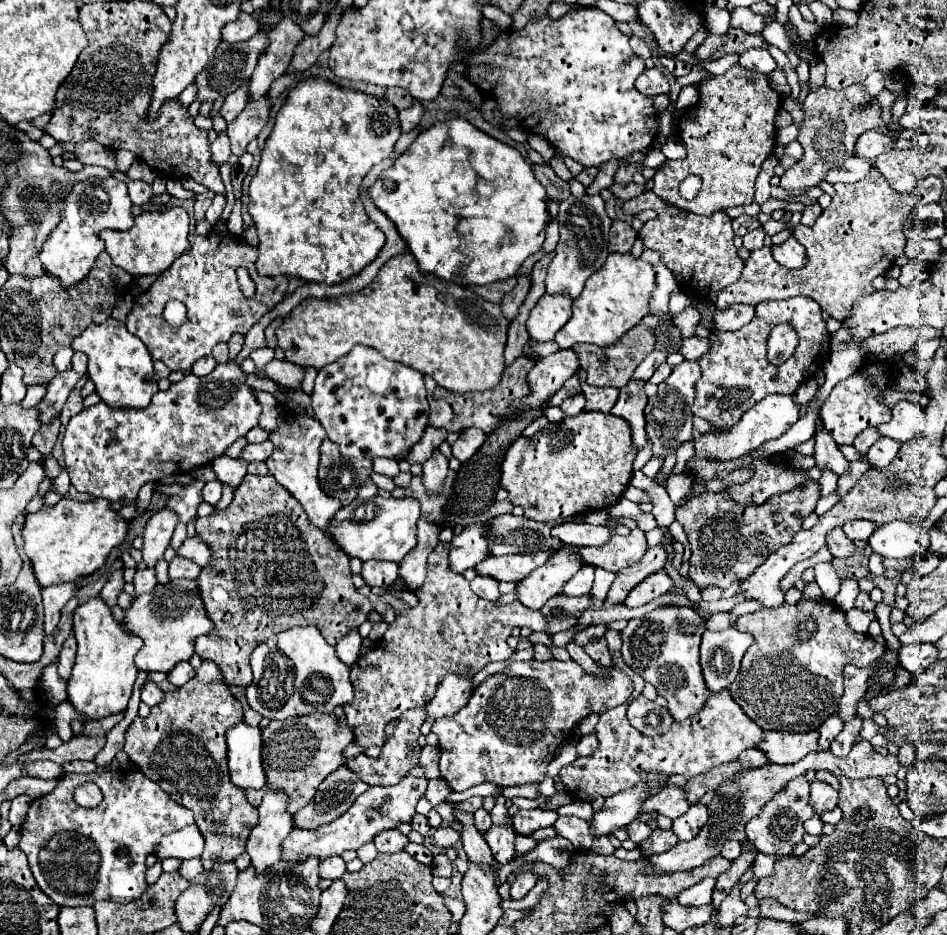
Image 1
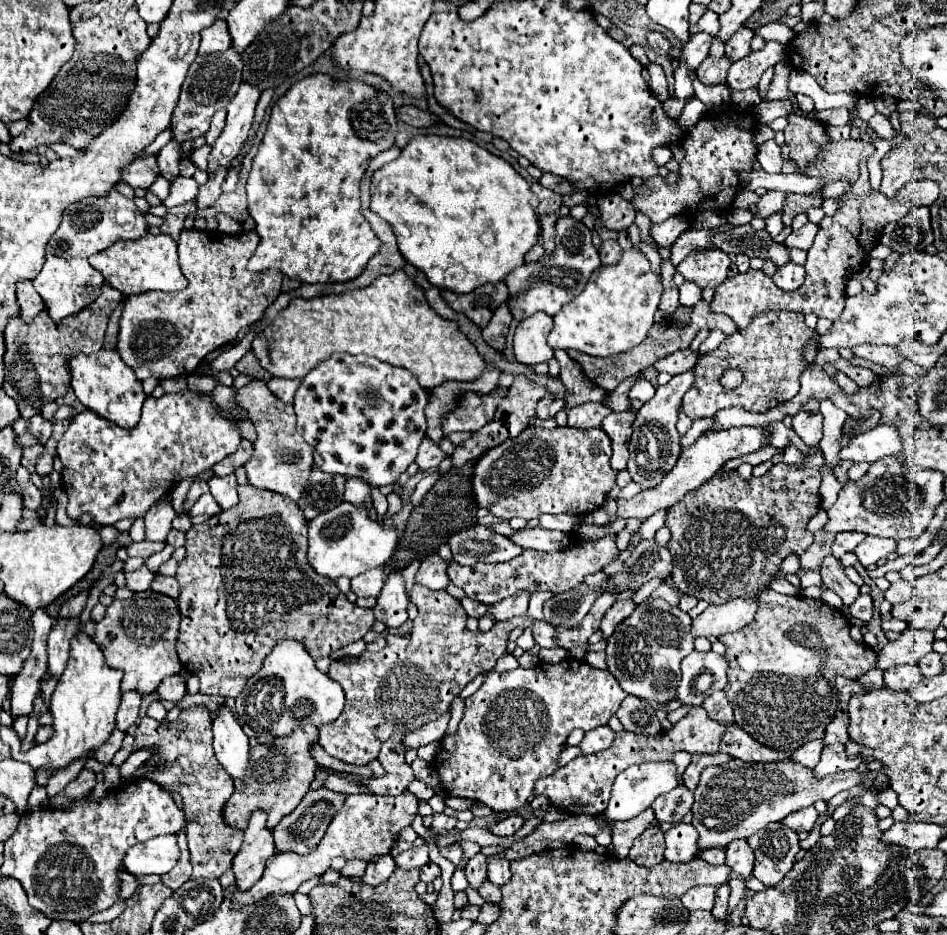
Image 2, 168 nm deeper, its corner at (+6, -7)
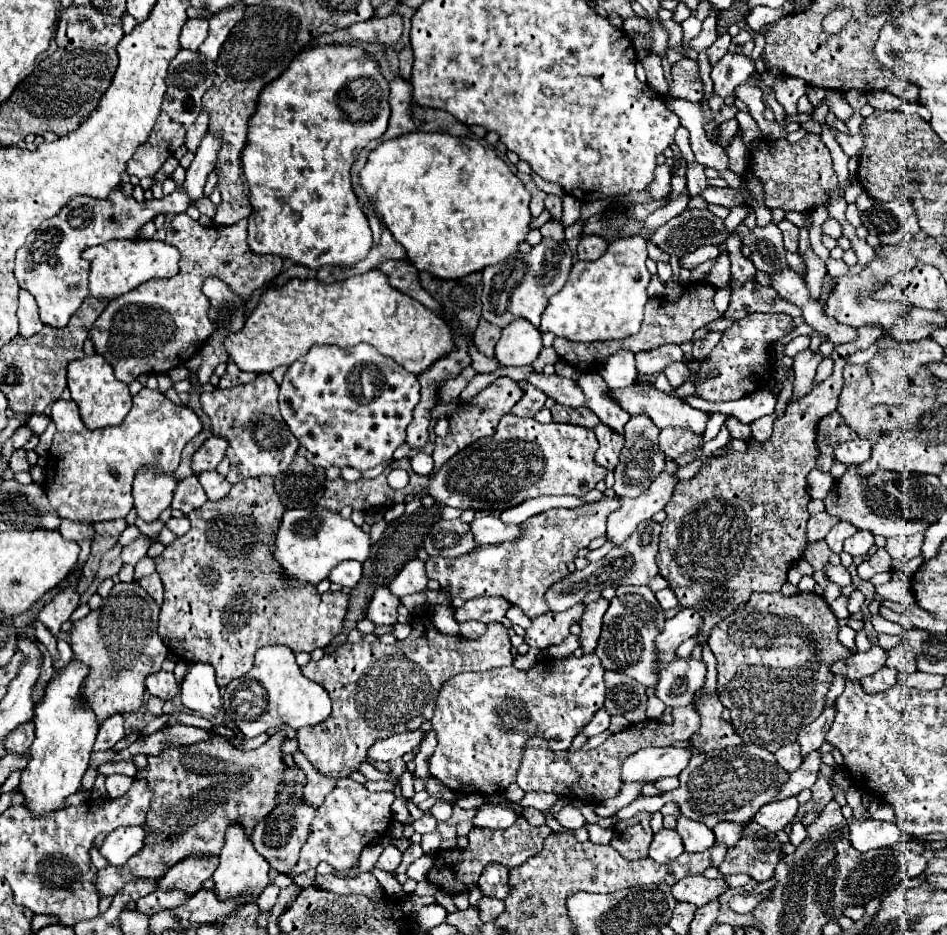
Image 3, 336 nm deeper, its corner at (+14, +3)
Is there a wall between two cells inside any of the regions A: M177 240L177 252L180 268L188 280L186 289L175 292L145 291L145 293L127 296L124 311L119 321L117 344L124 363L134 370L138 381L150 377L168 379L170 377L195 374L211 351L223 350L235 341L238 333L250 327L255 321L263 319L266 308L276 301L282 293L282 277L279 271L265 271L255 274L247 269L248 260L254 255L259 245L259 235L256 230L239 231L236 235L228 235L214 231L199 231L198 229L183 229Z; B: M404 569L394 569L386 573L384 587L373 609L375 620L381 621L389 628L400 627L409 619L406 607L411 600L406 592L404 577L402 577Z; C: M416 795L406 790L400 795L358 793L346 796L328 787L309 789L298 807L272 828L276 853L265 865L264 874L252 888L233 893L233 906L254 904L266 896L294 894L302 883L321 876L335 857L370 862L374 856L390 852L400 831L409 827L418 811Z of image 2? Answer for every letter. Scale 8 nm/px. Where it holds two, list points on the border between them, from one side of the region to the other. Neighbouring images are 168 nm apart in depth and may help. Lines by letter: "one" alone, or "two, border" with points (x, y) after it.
A: one
B: one
C: two, border (347, 796), (327, 825), (324, 834), (316, 846), (304, 854), (291, 850), (277, 852)

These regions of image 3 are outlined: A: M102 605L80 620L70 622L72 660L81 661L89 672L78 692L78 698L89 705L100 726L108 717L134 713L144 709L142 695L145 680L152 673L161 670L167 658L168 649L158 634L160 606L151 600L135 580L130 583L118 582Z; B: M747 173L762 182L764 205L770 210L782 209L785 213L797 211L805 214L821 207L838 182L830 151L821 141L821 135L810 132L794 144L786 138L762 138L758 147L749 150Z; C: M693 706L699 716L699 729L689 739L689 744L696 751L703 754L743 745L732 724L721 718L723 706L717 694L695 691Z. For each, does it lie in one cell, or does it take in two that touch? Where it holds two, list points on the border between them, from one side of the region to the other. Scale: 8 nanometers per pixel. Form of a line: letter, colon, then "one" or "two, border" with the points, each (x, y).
A: one
B: one
C: one

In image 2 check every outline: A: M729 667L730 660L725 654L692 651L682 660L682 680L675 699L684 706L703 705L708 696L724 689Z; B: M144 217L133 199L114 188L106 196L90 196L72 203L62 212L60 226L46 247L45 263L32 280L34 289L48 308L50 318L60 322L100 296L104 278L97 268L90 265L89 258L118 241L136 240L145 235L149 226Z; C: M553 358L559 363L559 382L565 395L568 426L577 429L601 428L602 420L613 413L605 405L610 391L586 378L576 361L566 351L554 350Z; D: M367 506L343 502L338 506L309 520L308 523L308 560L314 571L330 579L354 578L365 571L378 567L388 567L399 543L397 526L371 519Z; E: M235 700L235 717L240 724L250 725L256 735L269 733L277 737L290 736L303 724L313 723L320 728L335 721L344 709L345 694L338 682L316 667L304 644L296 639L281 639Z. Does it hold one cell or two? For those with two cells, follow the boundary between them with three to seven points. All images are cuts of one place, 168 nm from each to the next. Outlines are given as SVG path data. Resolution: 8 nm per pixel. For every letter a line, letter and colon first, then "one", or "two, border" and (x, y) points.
A: one
B: one
C: two, border (604, 402), (586, 401), (567, 410)
D: one
E: one

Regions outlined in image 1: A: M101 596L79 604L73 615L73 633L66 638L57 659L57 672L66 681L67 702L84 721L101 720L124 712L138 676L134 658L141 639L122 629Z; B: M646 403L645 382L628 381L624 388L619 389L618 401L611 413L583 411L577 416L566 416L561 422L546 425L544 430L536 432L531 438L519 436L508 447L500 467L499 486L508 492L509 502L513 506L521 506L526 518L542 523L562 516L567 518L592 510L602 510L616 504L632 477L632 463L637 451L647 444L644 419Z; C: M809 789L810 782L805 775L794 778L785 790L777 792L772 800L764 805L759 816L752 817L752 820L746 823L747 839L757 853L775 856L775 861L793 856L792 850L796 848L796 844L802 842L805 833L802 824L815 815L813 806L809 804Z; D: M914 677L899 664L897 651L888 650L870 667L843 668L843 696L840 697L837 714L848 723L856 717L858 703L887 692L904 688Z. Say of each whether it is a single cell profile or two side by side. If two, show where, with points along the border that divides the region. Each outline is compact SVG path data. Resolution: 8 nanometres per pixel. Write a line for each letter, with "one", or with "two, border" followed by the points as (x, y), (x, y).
A: two, border (72, 633), (76, 641), (76, 653), (67, 681)
B: two, border (610, 413), (619, 416), (627, 422), (630, 428), (631, 445), (637, 450)
C: one
D: one

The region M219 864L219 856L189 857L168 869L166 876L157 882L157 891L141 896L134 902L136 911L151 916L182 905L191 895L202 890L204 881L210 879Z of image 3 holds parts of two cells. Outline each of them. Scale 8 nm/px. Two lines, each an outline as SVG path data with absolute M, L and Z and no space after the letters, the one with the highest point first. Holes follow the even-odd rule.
M219 856L189 857L168 869L161 882L156 883L157 890L162 892L175 890L186 893L187 896L194 895L203 889L202 883L212 877L218 864Z
M169 890L169 892L153 891L153 893L141 896L134 902L136 911L144 913L144 915L151 916L155 913L163 911L163 909L170 909L173 906L182 905L190 899L186 893Z

